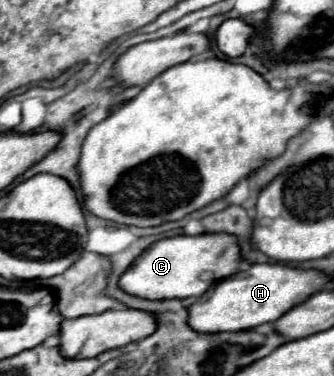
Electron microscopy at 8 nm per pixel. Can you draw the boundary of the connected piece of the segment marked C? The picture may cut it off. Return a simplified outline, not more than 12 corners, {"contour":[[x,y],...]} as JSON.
{"contour":[[227,233],[155,241],[119,277],[141,299],[189,299],[239,271]]}

